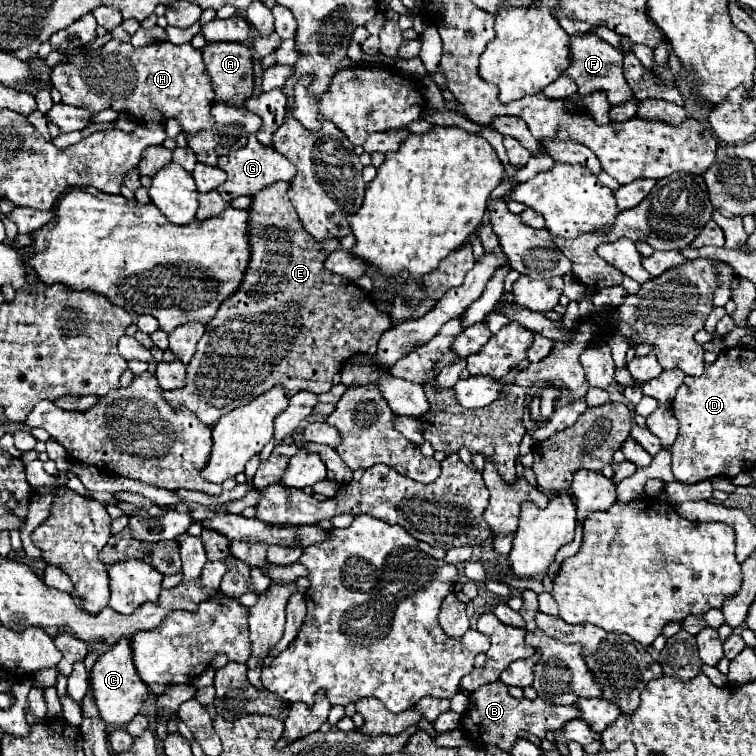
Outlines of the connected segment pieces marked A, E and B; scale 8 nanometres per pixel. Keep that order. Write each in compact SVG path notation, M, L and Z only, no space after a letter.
M224 41L224 43L206 43L202 47L206 71L212 77L216 101L226 101L230 105L242 107L250 97L254 89L254 73L252 73L252 63L254 55L248 45L238 43L238 41Z
M280 181L252 197L252 207L248 209L252 259L244 281L236 295L228 297L216 317L206 325L206 333L198 341L196 353L186 371L188 385L184 389L164 391L164 397L172 407L186 405L204 425L216 425L222 415L246 405L276 383L284 383L286 395L290 397L298 391L312 391L316 395L330 391L332 377L346 365L346 361L358 353L374 355L382 333L390 329L388 313L380 311L356 283L324 269L326 257L340 247L340 241L332 239L318 243L308 237L286 195L288 189L290 183Z
M502 681L490 683L490 685L482 685L480 689L476 689L474 693L470 693L470 707L464 713L464 729L468 733L468 737L476 743L476 745L496 745L504 751L510 751L512 745L518 739L518 731L530 731L536 737L544 737L546 731L558 731L560 727L564 727L568 721L580 717L580 709L576 709L576 705L550 705L542 699L514 699L508 695L508 687Z

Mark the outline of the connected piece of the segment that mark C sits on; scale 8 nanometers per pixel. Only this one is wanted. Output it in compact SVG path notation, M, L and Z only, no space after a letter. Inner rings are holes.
M122 637L114 647L110 647L100 659L96 661L90 677L90 685L94 691L94 699L100 711L100 717L110 723L110 725L126 725L138 715L144 699L148 697L148 685L140 679L136 667L134 667L134 657L132 657L132 647L130 647L130 637Z

